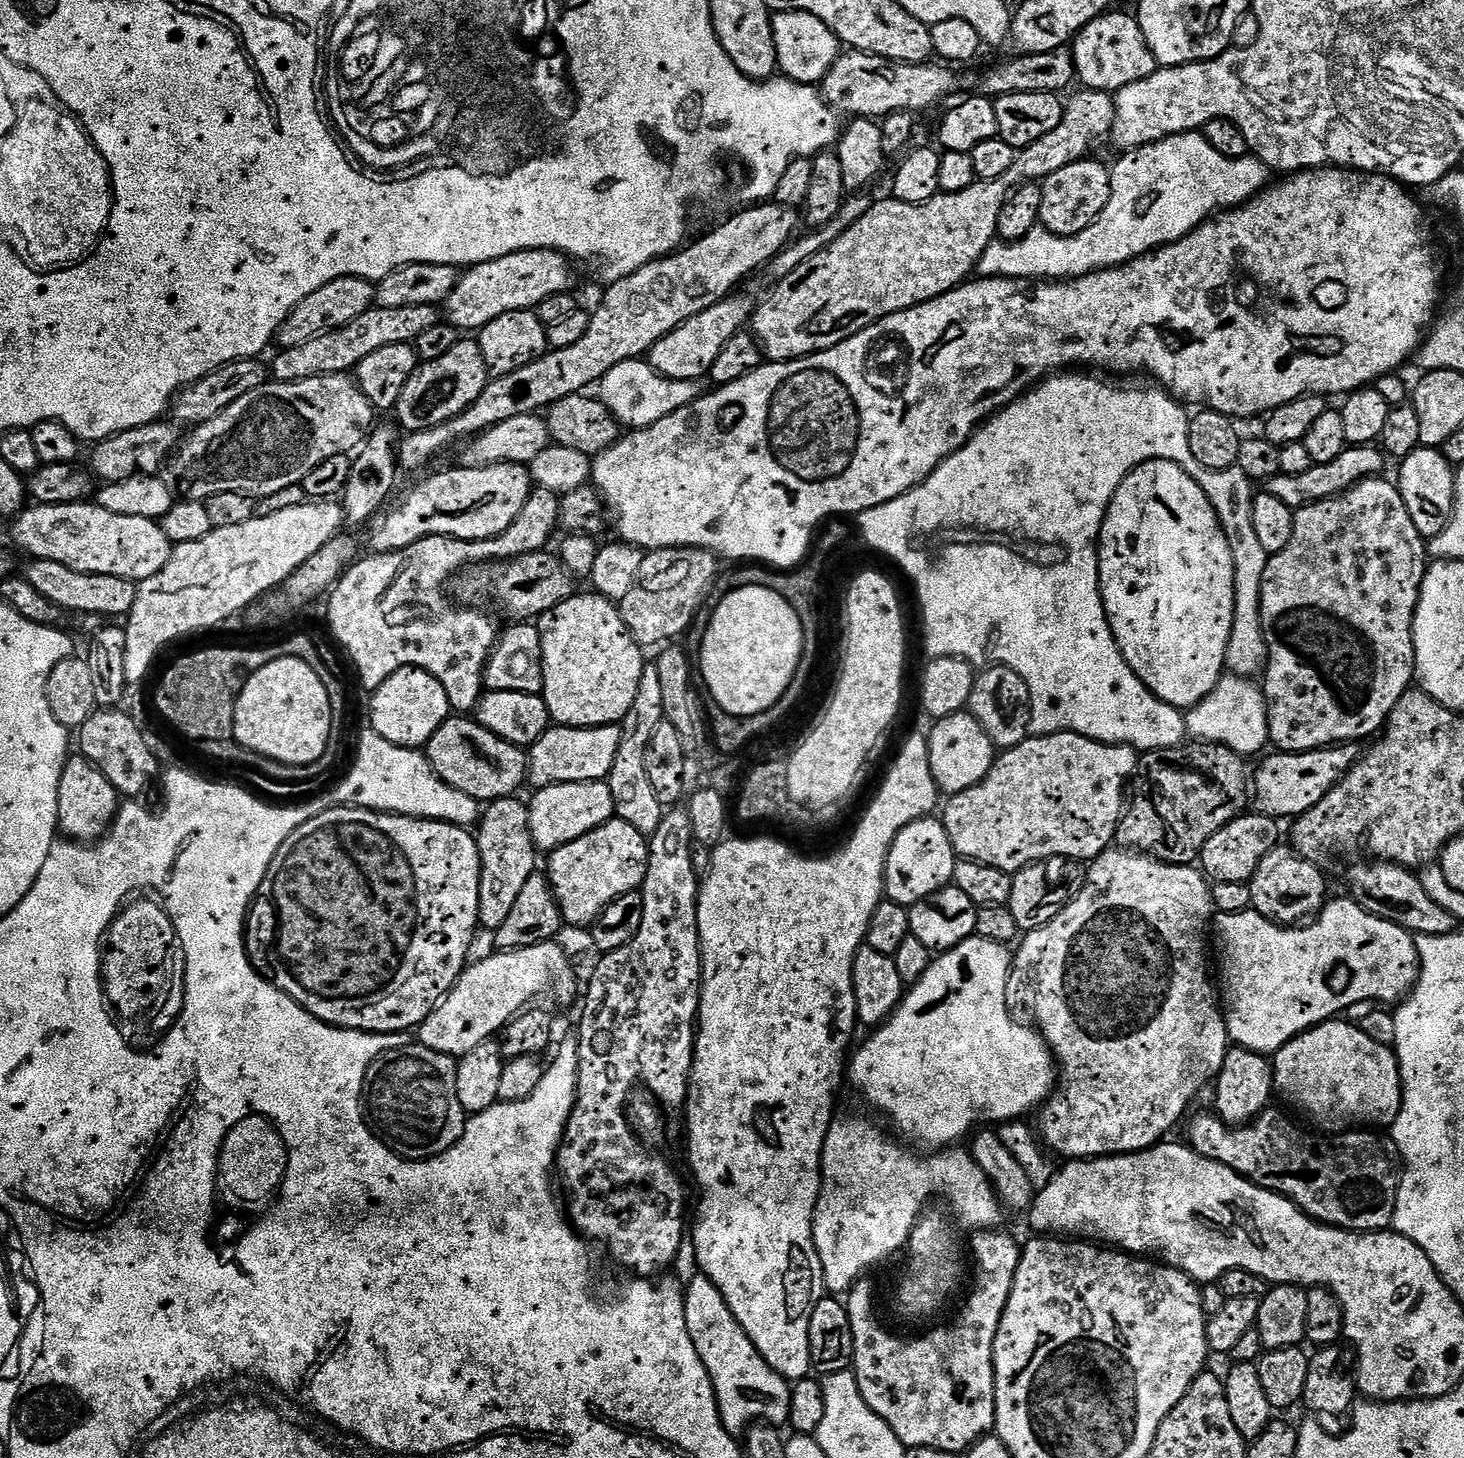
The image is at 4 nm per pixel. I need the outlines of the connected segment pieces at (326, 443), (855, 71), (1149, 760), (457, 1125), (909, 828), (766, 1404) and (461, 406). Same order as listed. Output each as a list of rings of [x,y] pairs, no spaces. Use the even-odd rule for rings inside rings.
[[[342,372],[289,384],[266,383],[238,398],[238,402],[222,410],[218,418],[191,429],[192,437],[189,440],[187,437],[177,447],[166,465],[168,487],[177,497],[201,502],[209,500],[214,494],[231,492],[253,498],[278,494],[278,490],[286,490],[286,486],[303,484],[310,473],[322,466],[322,462],[355,453],[365,443],[373,427],[372,415],[372,403],[366,394],[362,394],[360,385],[351,375]]]
[[[1068,48],[1029,56],[1016,54],[1013,57],[1013,60],[990,69],[976,84],[974,77],[959,76],[955,67],[940,62],[903,64],[897,60],[871,56],[868,52],[848,50],[836,59],[834,66],[824,75],[822,95],[833,110],[840,114],[845,112],[848,118],[887,118],[896,112],[919,114],[927,108],[938,107],[943,100],[951,101],[961,94],[971,93],[973,89],[989,98],[1006,94],[1060,94],[1063,88],[1070,87],[1076,80],[1076,66]]]
[[[1185,742],[1178,748],[1162,748],[1158,752],[1144,752],[1139,757],[1136,774],[1130,784],[1130,799],[1127,801],[1124,814],[1120,818],[1120,825],[1116,827],[1115,843],[1124,850],[1151,854],[1153,857],[1159,858],[1164,864],[1195,865],[1199,861],[1200,852],[1206,846],[1206,842],[1210,842],[1210,838],[1214,838],[1214,834],[1218,834],[1218,830],[1222,830],[1222,826],[1226,826],[1229,820],[1235,820],[1247,809],[1244,807],[1250,804],[1250,768],[1248,772],[1248,768],[1244,764],[1247,764],[1245,757],[1241,756],[1239,752],[1230,750],[1221,744],[1207,742]]]
[[[416,1042],[407,1048],[399,1048],[384,1055],[371,1064],[364,1079],[366,1112],[371,1127],[377,1136],[406,1160],[429,1160],[431,1156],[441,1156],[456,1147],[464,1136],[466,1113],[462,1102],[458,1102],[456,1085],[457,1061],[451,1056],[435,1052]]]
[[[925,818],[910,822],[894,838],[888,857],[884,860],[884,891],[887,899],[909,909],[938,889],[949,887],[957,859],[943,819]]]
[[[696,1274],[692,1281],[687,1281],[684,1309],[686,1330],[690,1330],[690,1342],[694,1342],[694,1350],[698,1350],[698,1358],[702,1358],[712,1379],[724,1429],[736,1438],[747,1433],[753,1424],[787,1425],[792,1384],[762,1358],[708,1276]]]
[[[461,339],[460,344],[450,350],[450,354],[423,361],[417,367],[394,409],[394,416],[400,419],[399,427],[409,433],[442,426],[450,418],[465,412],[480,397],[489,379],[490,373],[482,358],[479,343],[475,339]]]

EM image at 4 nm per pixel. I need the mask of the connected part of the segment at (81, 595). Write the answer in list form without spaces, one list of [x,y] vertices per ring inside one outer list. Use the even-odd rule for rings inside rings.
[[[35,558],[27,561],[28,569],[22,572],[25,580],[42,594],[42,598],[50,598],[65,613],[80,612],[84,616],[107,616],[127,617],[132,611],[136,601],[137,585],[126,578],[114,578],[110,574],[90,574],[70,570],[70,566],[62,566],[62,562],[50,562],[49,560],[38,560]]]

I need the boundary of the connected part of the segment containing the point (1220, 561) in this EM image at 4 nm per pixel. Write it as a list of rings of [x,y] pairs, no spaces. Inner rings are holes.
[[[1151,460],[1138,466],[1125,478],[1122,486],[1114,494],[1110,506],[1106,510],[1106,518],[1100,527],[1100,593],[1104,599],[1104,609],[1121,654],[1126,658],[1130,670],[1143,684],[1162,702],[1181,710],[1191,710],[1200,704],[1217,688],[1226,672],[1228,664],[1228,643],[1234,626],[1234,558],[1230,554],[1230,542],[1220,525],[1214,506],[1210,506],[1210,498],[1186,474],[1182,466],[1169,460]]]

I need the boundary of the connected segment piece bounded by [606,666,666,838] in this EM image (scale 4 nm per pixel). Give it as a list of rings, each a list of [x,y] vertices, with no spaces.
[[[646,666],[638,682],[638,694],[634,694],[634,706],[622,721],[618,758],[614,758],[614,766],[606,781],[610,794],[614,794],[616,816],[630,822],[630,826],[634,826],[634,830],[641,832],[645,838],[655,834],[666,815],[666,809],[658,802],[650,773],[646,770],[646,746],[650,746],[650,738],[654,738],[654,730],[658,730],[663,720],[662,681],[655,666]]]

